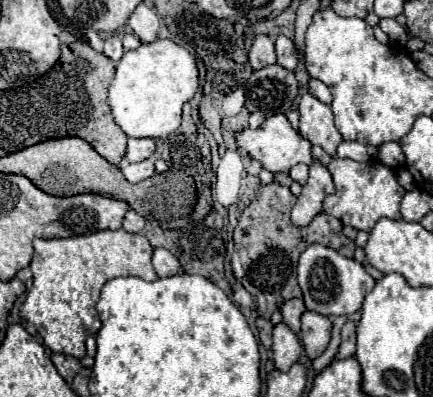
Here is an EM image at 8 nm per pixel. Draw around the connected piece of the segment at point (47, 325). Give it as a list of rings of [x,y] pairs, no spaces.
[[[100,230],[94,234],[34,240],[34,258],[30,270],[34,284],[20,308],[20,316],[32,322],[52,352],[70,354],[74,358],[86,356],[86,338],[102,328],[96,302],[102,286],[118,276],[138,276],[142,280],[156,280],[152,266],[154,248],[144,234],[130,234],[120,230]]]

